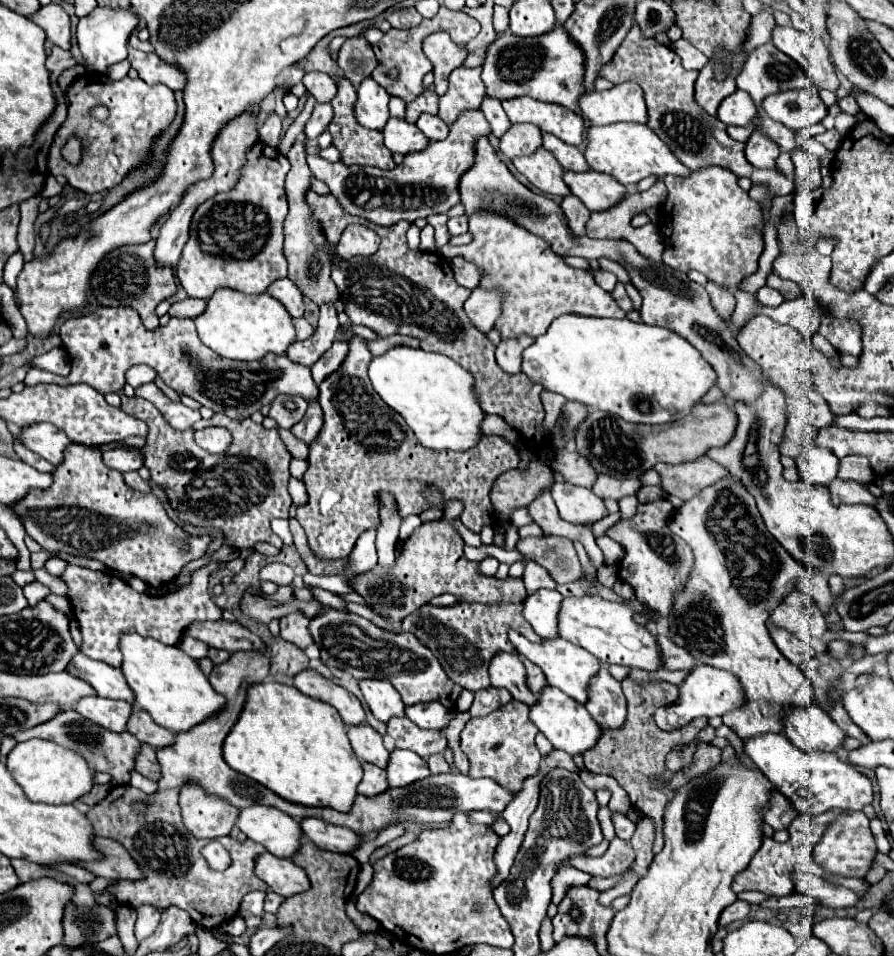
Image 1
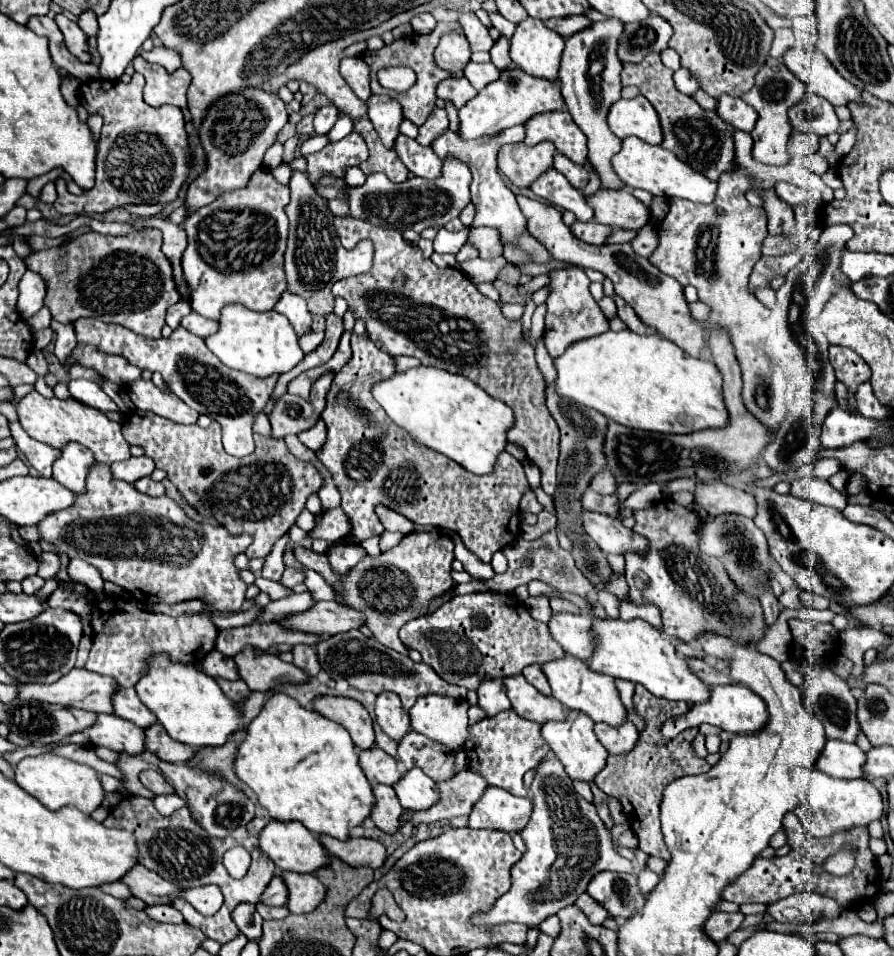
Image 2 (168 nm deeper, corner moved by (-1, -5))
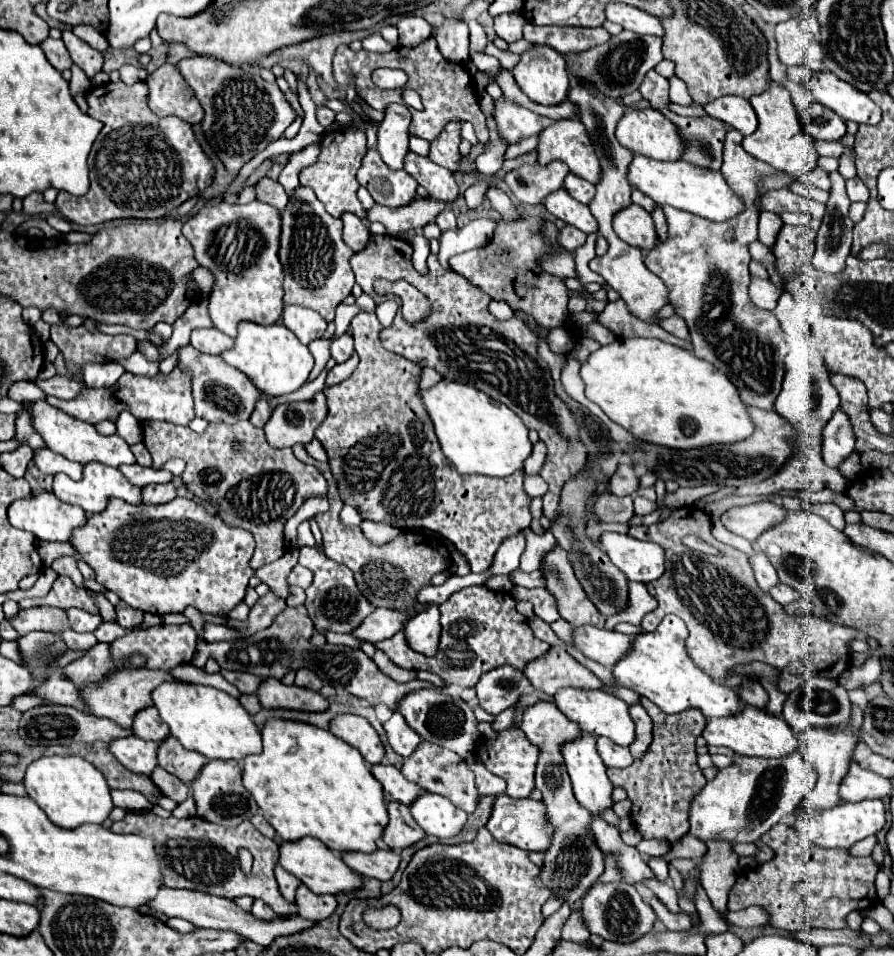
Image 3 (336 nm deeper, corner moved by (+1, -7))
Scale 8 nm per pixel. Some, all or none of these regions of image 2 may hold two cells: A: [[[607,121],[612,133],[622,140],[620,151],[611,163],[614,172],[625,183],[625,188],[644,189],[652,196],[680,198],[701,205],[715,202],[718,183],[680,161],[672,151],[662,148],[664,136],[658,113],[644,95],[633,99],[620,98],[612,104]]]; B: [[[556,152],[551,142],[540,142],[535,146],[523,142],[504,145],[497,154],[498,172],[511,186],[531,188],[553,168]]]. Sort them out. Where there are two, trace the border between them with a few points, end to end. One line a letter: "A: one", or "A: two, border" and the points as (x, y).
A: two, border (622, 140), (631, 135), (653, 145), (660, 145)
B: one

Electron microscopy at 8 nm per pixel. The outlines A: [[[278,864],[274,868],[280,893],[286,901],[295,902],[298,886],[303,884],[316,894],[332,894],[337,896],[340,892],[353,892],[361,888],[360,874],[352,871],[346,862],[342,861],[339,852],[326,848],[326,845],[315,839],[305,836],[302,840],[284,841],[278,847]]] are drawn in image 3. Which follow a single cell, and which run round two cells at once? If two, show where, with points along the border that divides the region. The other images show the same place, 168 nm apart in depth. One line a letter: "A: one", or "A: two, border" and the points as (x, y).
A: two, border (278, 864), (291, 872), (301, 883)

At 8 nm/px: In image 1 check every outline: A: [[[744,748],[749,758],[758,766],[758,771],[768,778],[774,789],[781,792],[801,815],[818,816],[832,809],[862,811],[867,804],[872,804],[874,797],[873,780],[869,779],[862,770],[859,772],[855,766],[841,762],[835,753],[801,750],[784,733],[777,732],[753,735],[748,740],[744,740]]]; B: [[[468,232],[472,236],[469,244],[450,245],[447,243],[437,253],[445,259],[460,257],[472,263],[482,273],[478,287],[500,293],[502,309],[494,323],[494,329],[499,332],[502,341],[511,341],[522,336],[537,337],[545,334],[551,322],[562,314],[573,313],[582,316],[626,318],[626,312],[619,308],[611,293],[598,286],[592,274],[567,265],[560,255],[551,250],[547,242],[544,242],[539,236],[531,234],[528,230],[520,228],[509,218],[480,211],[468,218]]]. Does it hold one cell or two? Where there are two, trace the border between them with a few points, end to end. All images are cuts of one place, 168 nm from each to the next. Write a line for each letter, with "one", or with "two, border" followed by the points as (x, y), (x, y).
A: one
B: one

